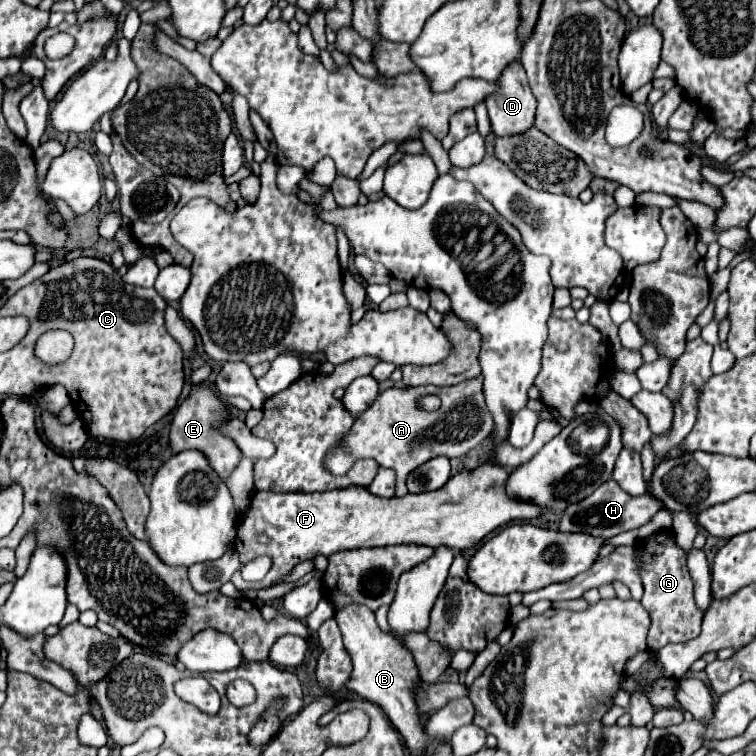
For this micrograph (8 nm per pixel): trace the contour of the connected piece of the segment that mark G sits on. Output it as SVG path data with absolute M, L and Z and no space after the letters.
M657 530L647 538L639 538L635 544L635 558L639 560L641 568L639 568L639 576L643 580L643 598L641 604L643 608L649 612L651 616L651 628L649 628L649 638L647 638L647 648L651 652L657 652L657 648L663 648L665 644L671 642L689 642L693 638L699 636L701 632L701 620L703 620L703 610L695 604L695 596L693 596L693 578L689 574L687 568L687 554L685 550L681 550L675 542L675 534L673 530Z

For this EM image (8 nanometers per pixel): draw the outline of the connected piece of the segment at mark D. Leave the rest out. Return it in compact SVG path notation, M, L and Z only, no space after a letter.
M509 64L509 68L501 74L501 80L497 80L497 86L499 90L485 100L493 132L497 136L523 134L533 126L537 100L529 90L521 64Z

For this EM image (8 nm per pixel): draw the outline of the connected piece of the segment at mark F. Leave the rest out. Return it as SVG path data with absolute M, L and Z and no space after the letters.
M481 464L473 472L453 476L437 492L407 494L403 498L379 498L361 486L331 492L255 492L249 510L239 522L233 548L237 550L241 564L247 564L261 554L269 554L273 558L273 568L261 582L245 582L239 570L233 574L231 582L241 590L267 588L285 578L291 568L303 560L311 560L317 554L331 556L333 552L349 548L389 544L423 544L433 548L445 544L453 550L473 548L499 526L513 520L531 520L541 514L541 508L535 504L507 496L507 476L509 472L503 466Z

